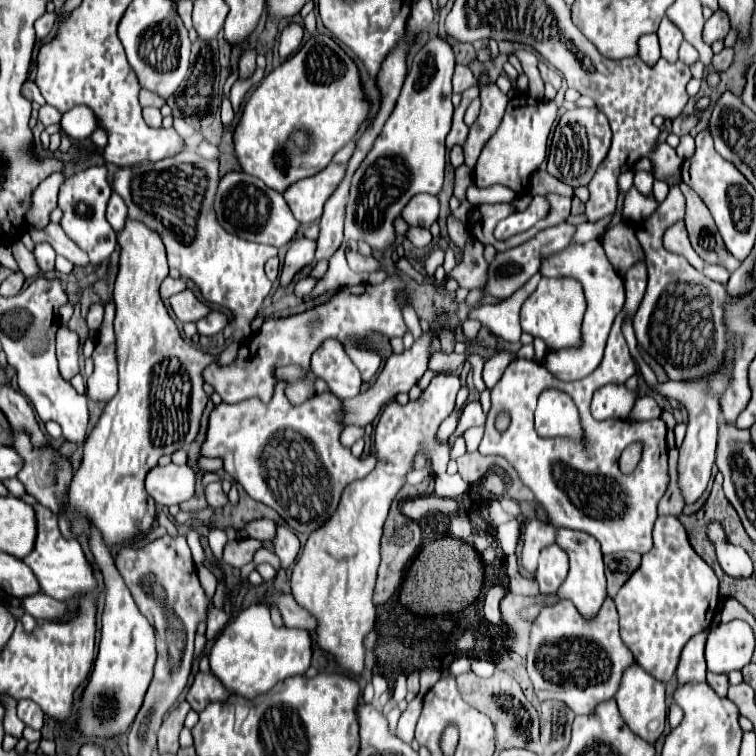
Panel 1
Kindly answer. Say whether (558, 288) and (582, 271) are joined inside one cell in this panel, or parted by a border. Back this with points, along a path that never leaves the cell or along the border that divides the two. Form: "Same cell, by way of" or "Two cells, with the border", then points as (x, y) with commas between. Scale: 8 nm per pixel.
Two cells, with the border (542, 276), (576, 279), (584, 287), (585, 299), (587, 300), (587, 310), (582, 322), (582, 329), (580, 330), (580, 345), (561, 350), (548, 350)

